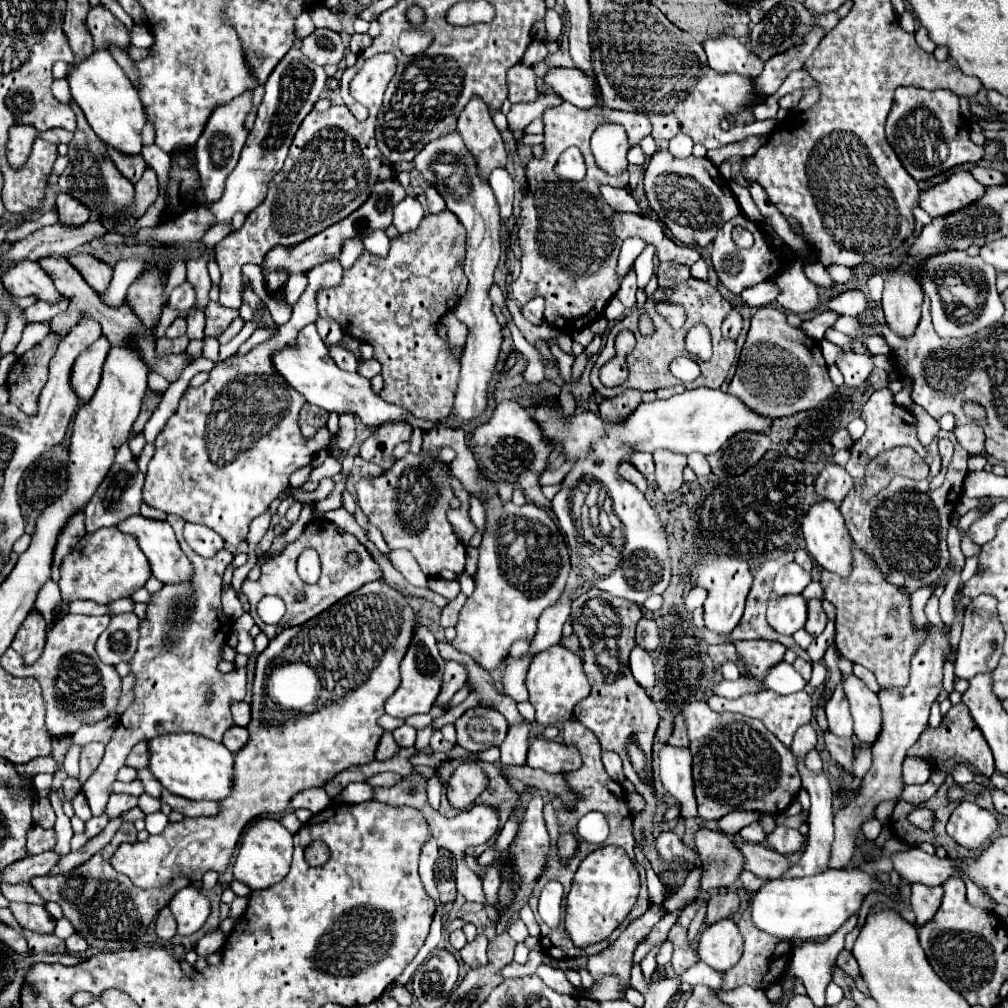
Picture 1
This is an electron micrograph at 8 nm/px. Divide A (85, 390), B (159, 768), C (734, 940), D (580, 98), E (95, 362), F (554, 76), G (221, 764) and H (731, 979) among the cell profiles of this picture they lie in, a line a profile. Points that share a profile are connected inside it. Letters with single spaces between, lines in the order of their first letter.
A E
B G
C
D F
H

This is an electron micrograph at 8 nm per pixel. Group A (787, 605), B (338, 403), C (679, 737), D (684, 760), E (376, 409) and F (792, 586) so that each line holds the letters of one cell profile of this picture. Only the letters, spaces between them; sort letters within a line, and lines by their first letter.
A
B E
C
D
F

